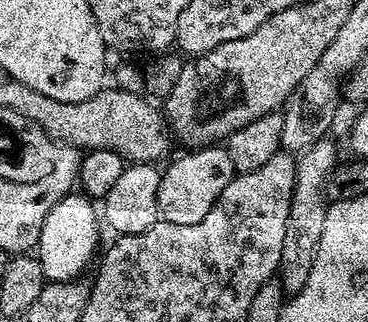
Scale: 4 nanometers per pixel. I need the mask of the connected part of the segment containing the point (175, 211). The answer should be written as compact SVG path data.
M219 144L206 145L202 149L194 149L183 154L167 170L160 175L158 187L158 207L163 220L175 225L193 225L206 219L206 211L214 207L218 195L226 191L237 171L234 163L230 163L227 148Z

